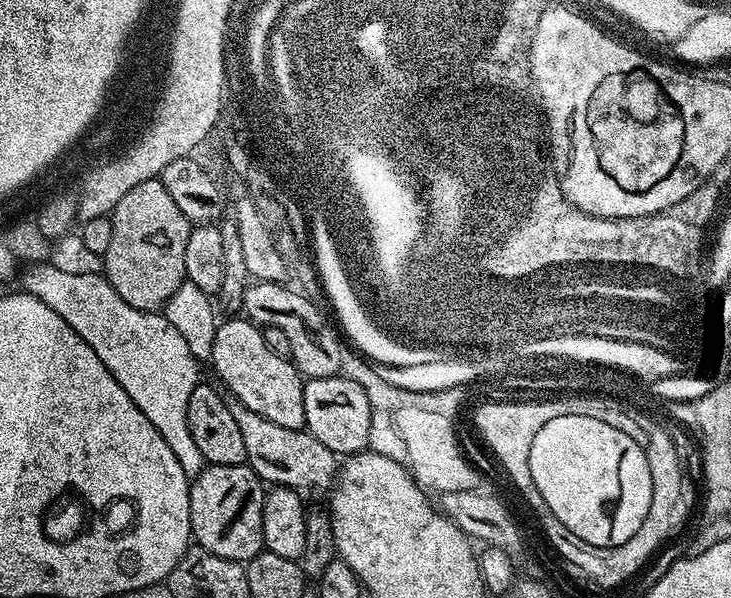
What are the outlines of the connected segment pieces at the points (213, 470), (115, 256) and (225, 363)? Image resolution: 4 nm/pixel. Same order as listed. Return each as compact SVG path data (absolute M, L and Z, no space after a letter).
M208 464L191 481L190 494L190 526L191 539L196 540L201 549L210 554L218 554L218 558L247 562L253 560L259 552L265 551L262 534L262 506L266 495L265 485L254 469L243 464Z
M157 178L134 186L134 190L130 190L130 194L126 194L122 202L118 202L118 206L110 214L110 219L114 238L110 238L110 250L106 250L102 257L103 275L114 286L122 302L130 302L130 306L143 312L160 312L186 281L186 242L190 231L190 222L186 214L178 210L174 198L170 198L166 186L162 186L162 182Z
M228 318L221 323L214 334L213 354L210 359L211 366L216 367L220 380L232 391L235 399L241 400L247 408L254 410L254 414L262 414L262 418L270 418L277 426L286 426L286 430L301 430L304 428L306 410L304 409L304 386L296 365L287 356L279 356L270 346L266 346L264 333L251 319Z

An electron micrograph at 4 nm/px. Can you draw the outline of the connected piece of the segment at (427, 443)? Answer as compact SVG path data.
M405 406L395 409L394 417L398 434L406 442L406 464L413 478L421 488L432 494L442 492L458 492L460 490L473 490L480 480L478 473L472 469L469 457L461 448L461 437L456 437L457 425L445 422L432 411L409 411Z

